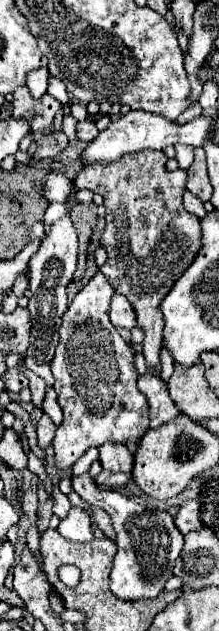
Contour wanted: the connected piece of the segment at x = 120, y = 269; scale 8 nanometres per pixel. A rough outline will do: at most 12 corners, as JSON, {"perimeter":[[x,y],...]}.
{"perimeter":[[163,151],[91,163],[105,199],[101,267],[161,371],[159,305],[201,247],[187,171]]}

